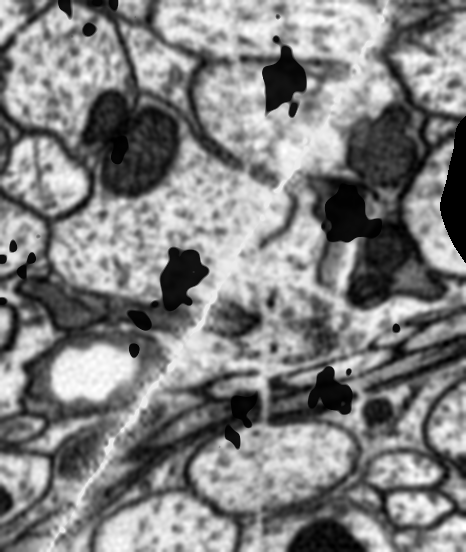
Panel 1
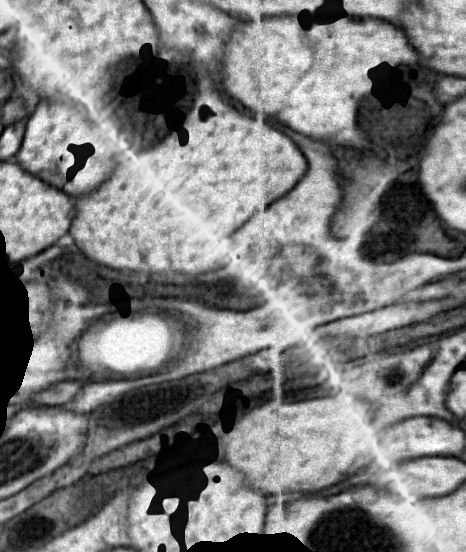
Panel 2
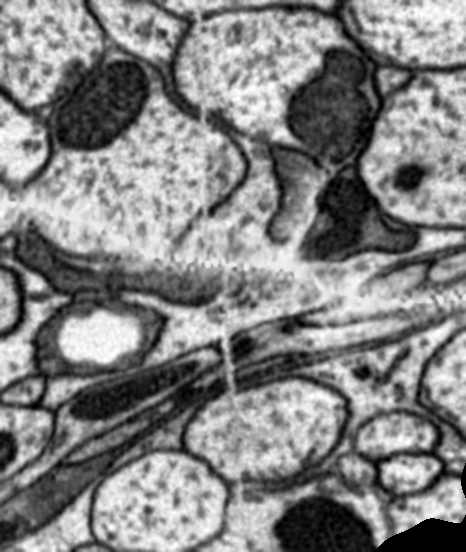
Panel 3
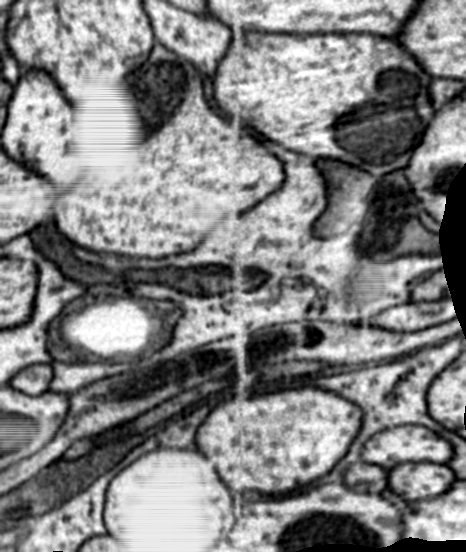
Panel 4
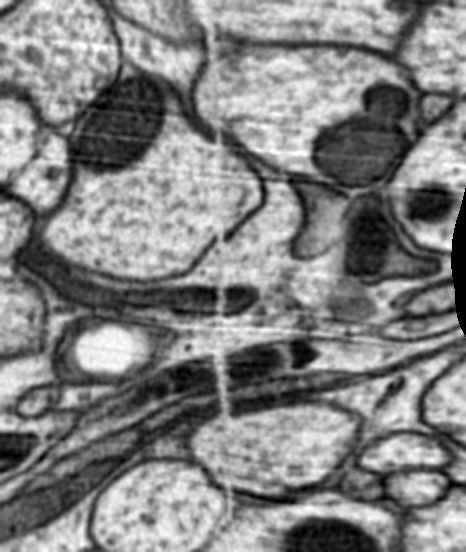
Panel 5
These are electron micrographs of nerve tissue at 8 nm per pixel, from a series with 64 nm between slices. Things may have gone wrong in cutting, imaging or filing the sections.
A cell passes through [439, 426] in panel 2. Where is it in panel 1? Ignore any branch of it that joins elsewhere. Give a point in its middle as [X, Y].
[409, 470]

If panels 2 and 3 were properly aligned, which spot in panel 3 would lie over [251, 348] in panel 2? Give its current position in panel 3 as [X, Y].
[203, 340]

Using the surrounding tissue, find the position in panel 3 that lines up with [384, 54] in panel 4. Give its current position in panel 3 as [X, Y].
[333, 34]

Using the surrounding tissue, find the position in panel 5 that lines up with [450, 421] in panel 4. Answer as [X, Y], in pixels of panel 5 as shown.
[443, 426]

